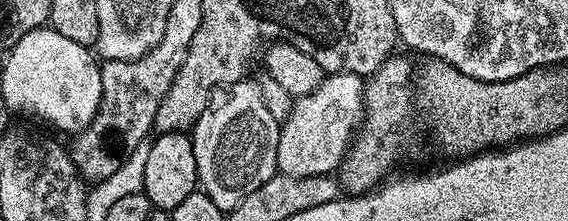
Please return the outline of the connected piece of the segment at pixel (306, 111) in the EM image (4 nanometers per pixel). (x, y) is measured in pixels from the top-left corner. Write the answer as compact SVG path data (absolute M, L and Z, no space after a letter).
M328 74L314 92L295 99L289 118L280 126L277 171L286 176L322 176L337 171L364 116L365 85L358 74Z

